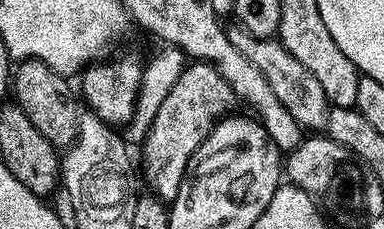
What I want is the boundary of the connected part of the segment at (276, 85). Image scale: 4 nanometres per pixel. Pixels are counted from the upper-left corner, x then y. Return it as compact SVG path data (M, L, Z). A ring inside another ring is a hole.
M237 24L231 27L228 33L232 44L236 44L236 48L244 52L244 56L248 56L248 60L252 60L260 72L264 72L264 80L268 80L268 84L272 84L272 92L276 92L276 100L280 100L280 104L292 112L292 120L296 120L303 131L321 131L330 114L331 104L324 88L320 88L320 80L316 80L316 76L312 76L312 72L308 72L308 68L304 68L304 64L300 64L300 60L296 60L296 56L292 56L292 52L288 52L288 48L284 48L281 42L274 38L260 39L252 36Z

